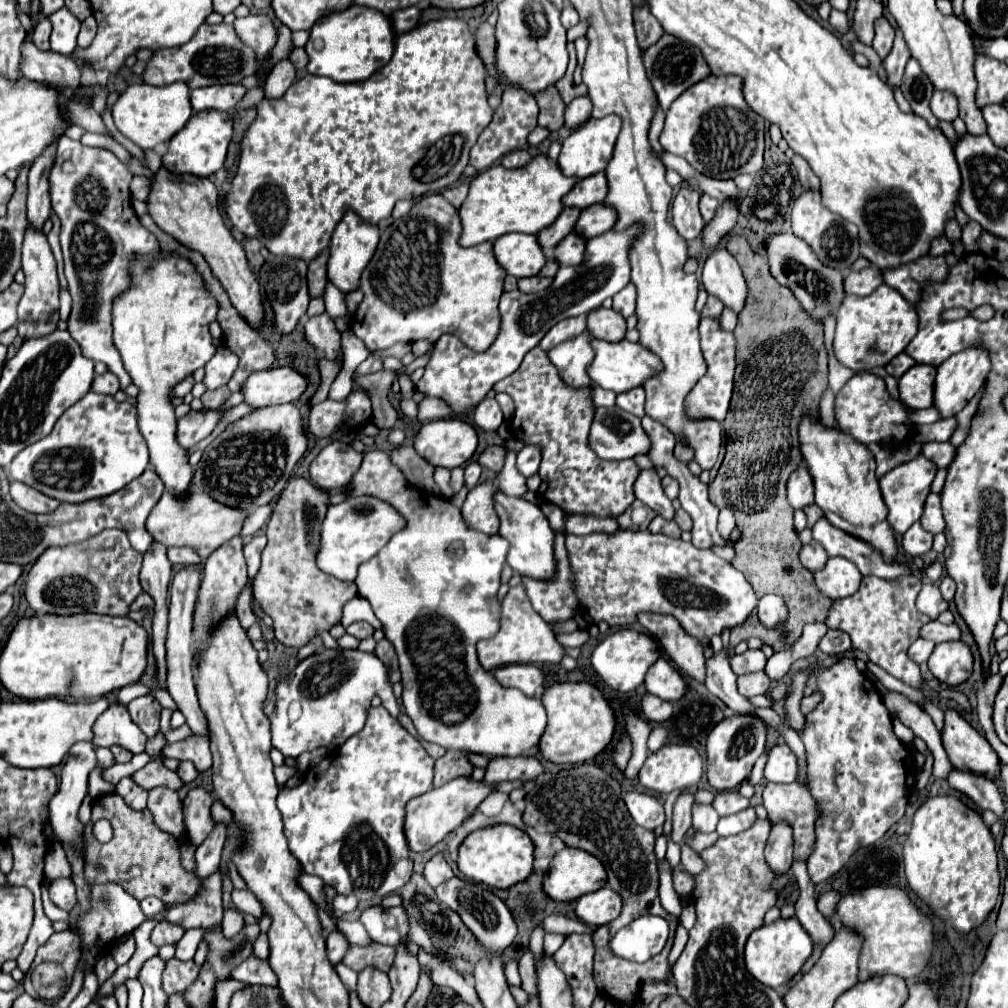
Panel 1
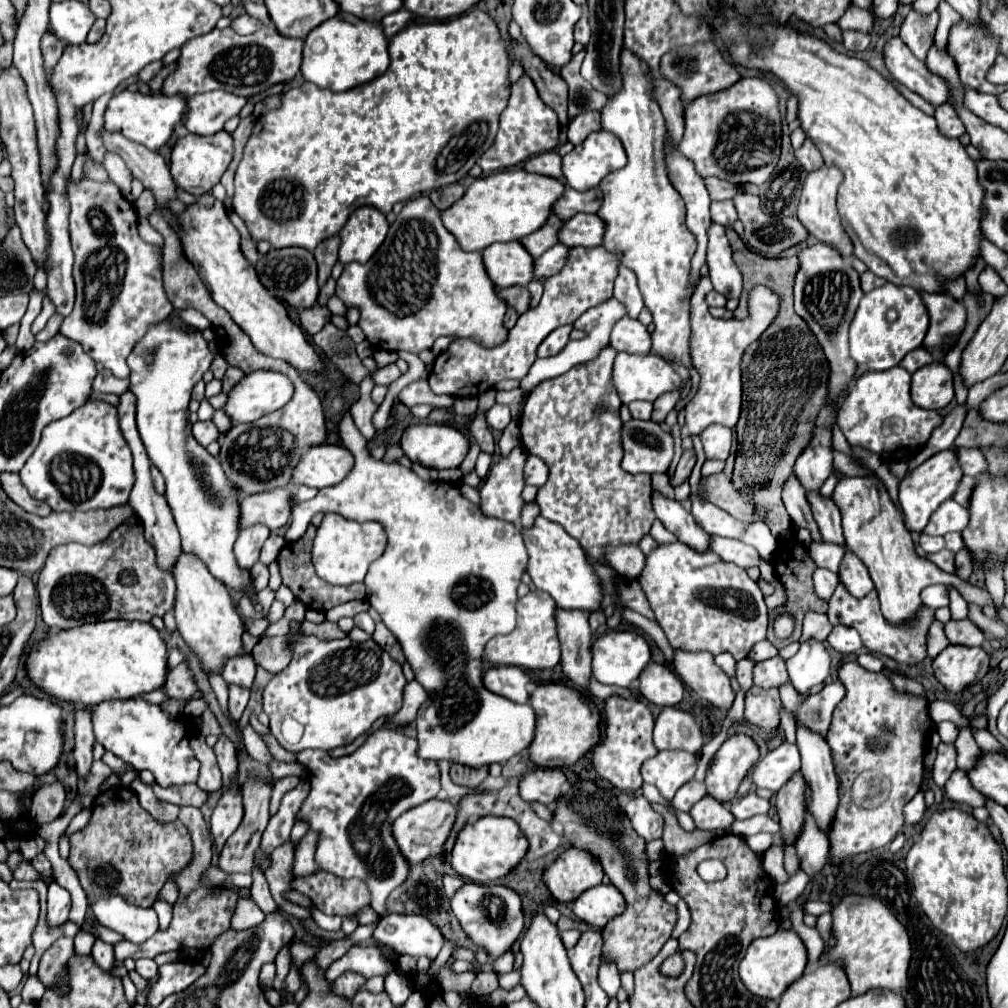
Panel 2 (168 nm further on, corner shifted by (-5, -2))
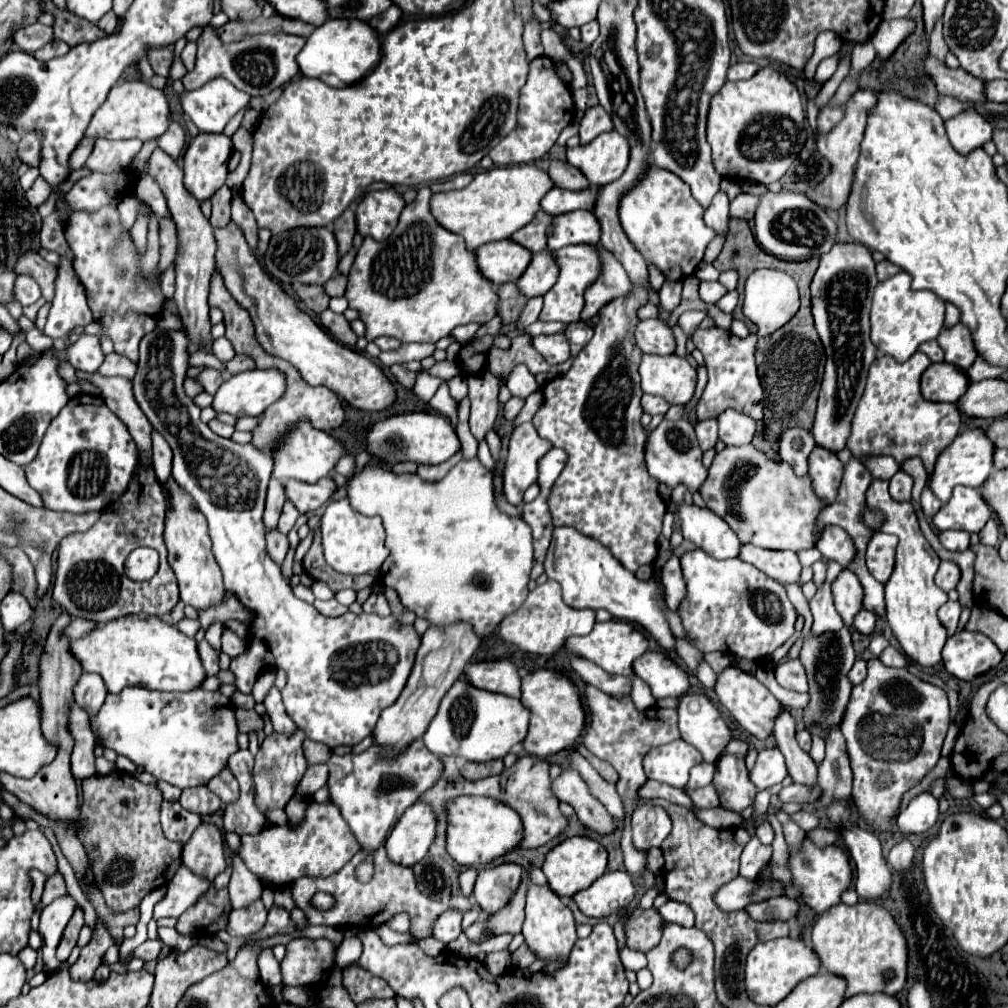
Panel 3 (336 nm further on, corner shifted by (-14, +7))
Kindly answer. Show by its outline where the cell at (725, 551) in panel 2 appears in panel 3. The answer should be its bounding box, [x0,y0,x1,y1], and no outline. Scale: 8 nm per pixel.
[738,543,802,583]

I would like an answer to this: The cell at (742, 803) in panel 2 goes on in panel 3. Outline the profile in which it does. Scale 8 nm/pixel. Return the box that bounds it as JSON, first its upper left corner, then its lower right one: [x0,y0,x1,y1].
[778,785,820,803]

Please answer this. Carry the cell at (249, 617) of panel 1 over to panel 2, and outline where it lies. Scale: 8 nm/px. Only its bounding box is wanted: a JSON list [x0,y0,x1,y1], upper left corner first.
[251,562,269,592]

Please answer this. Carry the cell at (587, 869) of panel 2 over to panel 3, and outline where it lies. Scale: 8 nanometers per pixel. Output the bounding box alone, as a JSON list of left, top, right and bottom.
[542,837,608,897]

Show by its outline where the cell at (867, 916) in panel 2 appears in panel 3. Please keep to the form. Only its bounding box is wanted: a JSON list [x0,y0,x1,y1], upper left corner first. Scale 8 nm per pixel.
[810,901,908,997]

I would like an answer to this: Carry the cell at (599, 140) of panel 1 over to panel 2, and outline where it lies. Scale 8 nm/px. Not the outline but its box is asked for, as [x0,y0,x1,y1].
[563,130,627,192]

